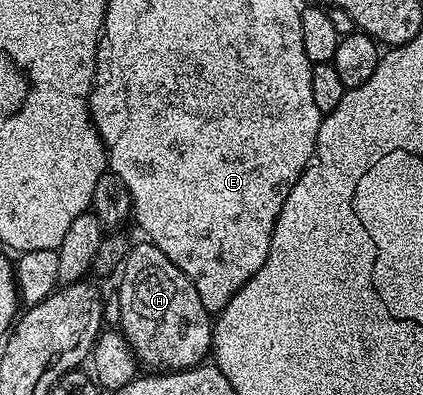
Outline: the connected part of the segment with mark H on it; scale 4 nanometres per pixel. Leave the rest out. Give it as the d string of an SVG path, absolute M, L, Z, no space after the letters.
M140 241L140 245L132 244L123 258L118 328L140 366L148 365L151 371L194 369L212 352L212 314L201 303L191 280L156 245Z

